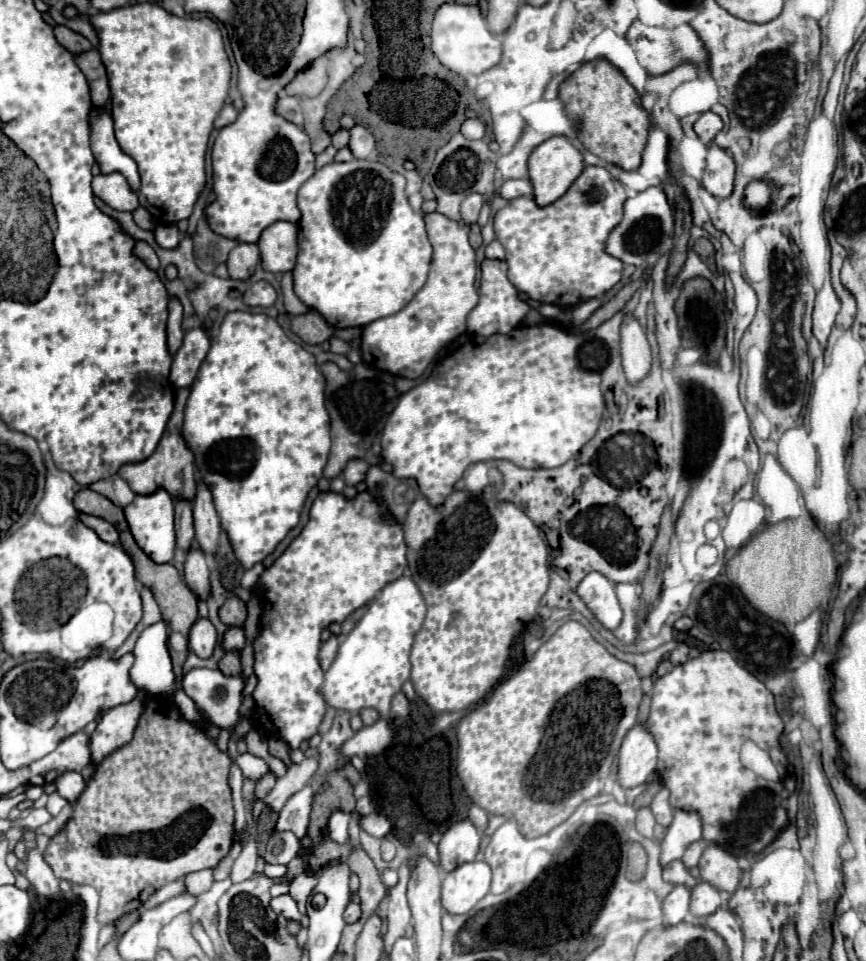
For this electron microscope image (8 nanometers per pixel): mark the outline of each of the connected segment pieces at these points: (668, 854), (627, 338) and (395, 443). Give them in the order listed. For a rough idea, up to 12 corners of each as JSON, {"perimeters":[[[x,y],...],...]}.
{"perimeters":[[[676,810],[660,864],[680,860],[702,838],[700,814]],[[638,318],[620,326],[622,366],[630,384],[650,370],[650,344]],[[556,324],[470,338],[400,396],[396,478],[440,506],[474,462],[558,468],[600,372]]]}

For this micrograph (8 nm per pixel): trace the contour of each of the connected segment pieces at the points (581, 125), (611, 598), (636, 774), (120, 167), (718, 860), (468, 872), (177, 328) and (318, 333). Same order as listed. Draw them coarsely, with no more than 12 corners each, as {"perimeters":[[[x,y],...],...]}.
{"perimeters":[[[602,58],[560,84],[586,150],[640,166],[650,116]],[[600,572],[578,586],[598,622],[616,630],[622,608],[616,586]],[[646,722],[628,730],[618,782],[634,788],[656,772],[658,746]],[[92,108],[92,152],[102,174],[140,190],[136,162],[120,150],[110,114]],[[710,842],[700,876],[718,890],[734,892],[742,870],[738,858]],[[466,862],[442,880],[442,906],[468,914],[488,892],[492,870]],[[170,298],[168,350],[174,354],[184,340],[182,306]],[[316,310],[294,316],[292,332],[306,344],[334,334]]]}

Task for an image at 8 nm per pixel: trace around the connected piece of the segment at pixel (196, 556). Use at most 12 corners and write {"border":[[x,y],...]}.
{"border":[[198,546],[188,550],[184,580],[200,598],[210,592],[210,568]]}

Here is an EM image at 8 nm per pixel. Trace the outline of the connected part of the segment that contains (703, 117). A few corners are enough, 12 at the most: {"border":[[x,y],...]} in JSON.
{"border":[[704,112],[694,132],[704,144],[722,130],[722,120],[714,112]]}

